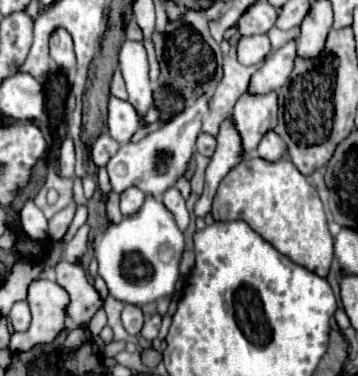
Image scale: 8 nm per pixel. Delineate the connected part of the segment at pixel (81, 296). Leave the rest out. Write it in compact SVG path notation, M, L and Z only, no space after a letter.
M61 261L55 265L55 273L57 273L57 283L71 297L71 303L67 307L69 317L77 325L87 325L91 317L105 305L105 299L87 281L85 269L81 265L71 265L67 261Z

